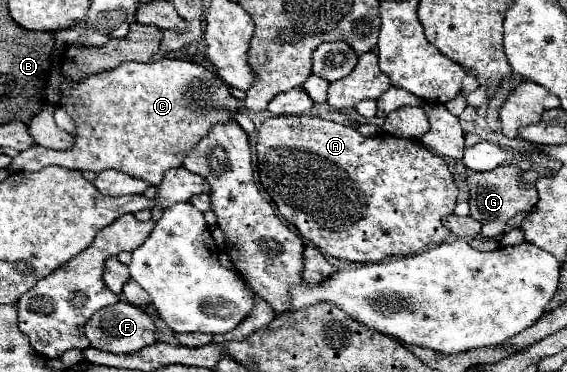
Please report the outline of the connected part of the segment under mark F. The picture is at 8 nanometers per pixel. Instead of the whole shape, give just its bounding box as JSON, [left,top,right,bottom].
[85,301,157,353]

